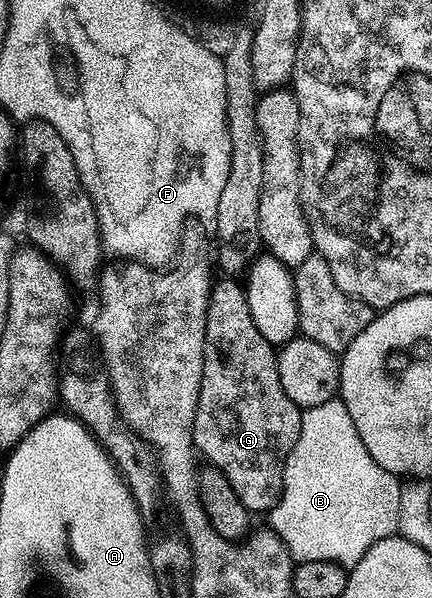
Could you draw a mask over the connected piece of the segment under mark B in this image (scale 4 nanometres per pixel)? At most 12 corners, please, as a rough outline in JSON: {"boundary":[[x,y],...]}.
{"boundary":[[342,399],[303,411],[269,531],[352,566],[402,487]]}

